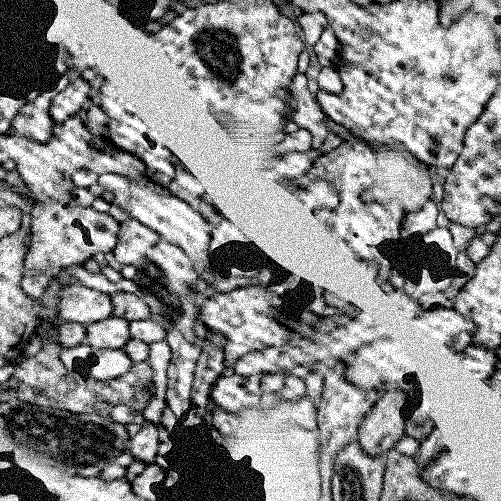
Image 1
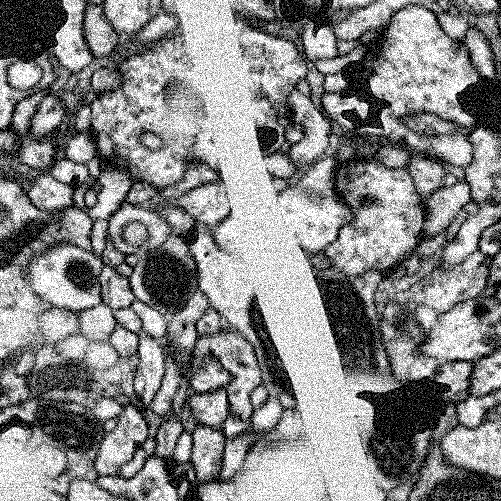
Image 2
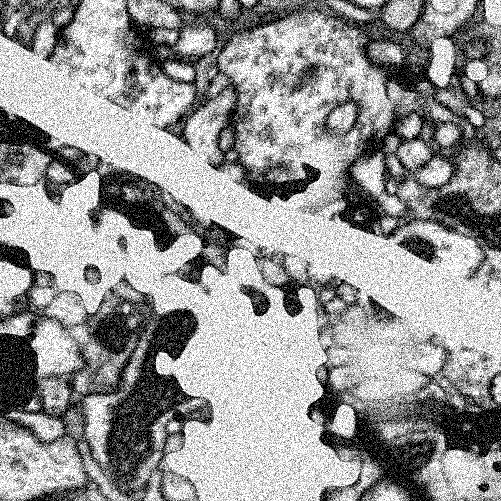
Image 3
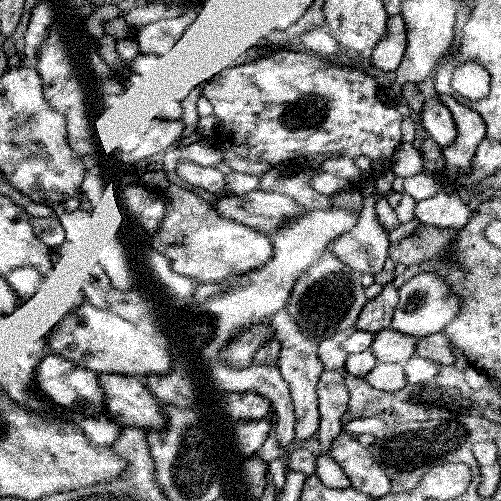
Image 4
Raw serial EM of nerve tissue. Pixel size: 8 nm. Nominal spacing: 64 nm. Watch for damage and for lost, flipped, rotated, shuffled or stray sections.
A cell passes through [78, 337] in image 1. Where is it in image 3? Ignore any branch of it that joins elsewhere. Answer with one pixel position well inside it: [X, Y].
[426, 358]

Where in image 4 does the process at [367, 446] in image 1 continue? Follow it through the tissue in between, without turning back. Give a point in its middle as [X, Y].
[130, 403]

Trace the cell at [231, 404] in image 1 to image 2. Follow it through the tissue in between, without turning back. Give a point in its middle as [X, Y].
[212, 377]

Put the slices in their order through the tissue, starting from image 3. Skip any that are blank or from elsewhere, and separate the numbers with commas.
3, 2, 4, 1

